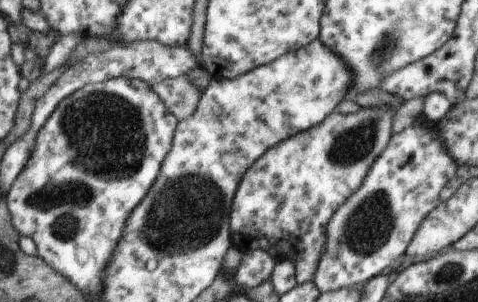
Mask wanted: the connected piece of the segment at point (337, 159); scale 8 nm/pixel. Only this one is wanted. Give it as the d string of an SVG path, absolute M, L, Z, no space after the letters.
M362 108L359 112L350 115L344 115L338 111L334 111L326 117L324 121L321 121L314 127L297 133L288 139L285 139L284 142L280 142L269 150L266 150L264 155L261 155L246 170L244 177L241 179L241 182L237 187L229 215L229 230L233 243L232 246L238 248L240 242L244 242L248 252L261 249L266 250L277 262L280 260L290 260L295 267L295 278L297 283L303 284L306 282L312 282L321 255L325 250L325 243L327 242L327 223L330 221L332 214L338 209L338 207L340 207L361 186L368 170L388 145L389 139L393 135L391 129L394 112L395 111L391 108Z

